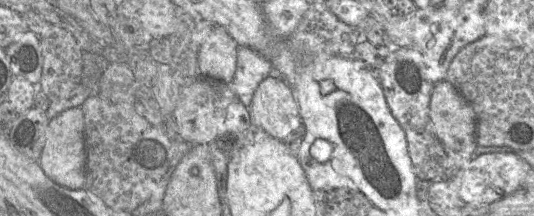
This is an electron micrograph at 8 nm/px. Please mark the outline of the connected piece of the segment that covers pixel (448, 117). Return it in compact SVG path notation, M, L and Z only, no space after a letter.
M448 81L434 85L430 101L430 128L443 144L448 158L451 159L451 179L457 171L462 171L474 156L476 142L476 116L471 105L462 94Z

